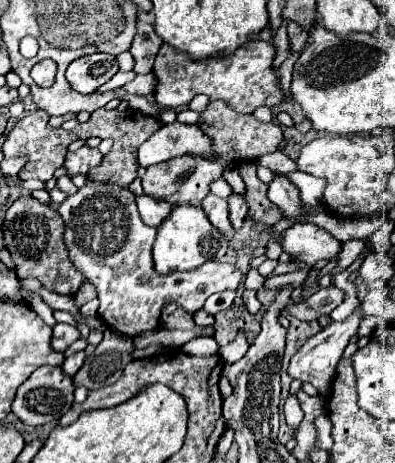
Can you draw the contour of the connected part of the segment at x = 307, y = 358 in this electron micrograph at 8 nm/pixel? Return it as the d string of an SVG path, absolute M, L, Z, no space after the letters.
M362 302L356 306L356 310L344 320L344 322L332 322L330 326L322 328L316 336L312 336L296 354L294 358L290 360L290 368L288 368L288 374L292 378L298 378L302 382L312 382L316 388L318 388L318 396L326 398L328 396L328 382L332 384L334 380L334 368L338 364L338 360L342 358L342 352L344 348L348 346L348 340L358 332L358 326L360 326L360 320L364 318L362 314Z

